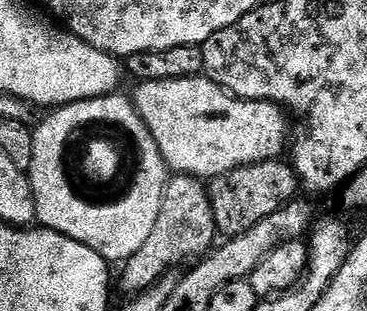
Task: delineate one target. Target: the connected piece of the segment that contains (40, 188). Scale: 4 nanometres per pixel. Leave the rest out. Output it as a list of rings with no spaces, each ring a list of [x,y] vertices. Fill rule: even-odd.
[[[118,91],[107,97],[92,97],[54,108],[50,112],[53,114],[41,126],[33,129],[35,151],[31,155],[31,167],[27,171],[35,199],[36,224],[51,231],[59,231],[59,235],[67,235],[91,247],[91,251],[110,263],[131,260],[139,247],[147,243],[147,238],[151,236],[151,231],[159,220],[163,191],[171,176],[171,170],[165,164],[151,131],[147,131],[147,123],[143,123],[132,100],[126,94],[124,97],[123,93]],[[102,124],[118,125],[129,132],[133,144],[137,146],[137,172],[133,176],[133,184],[123,196],[106,203],[95,203],[97,205],[93,206],[73,191],[74,186],[67,174],[65,147],[78,129]]]

